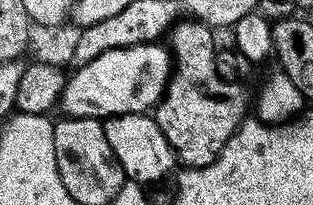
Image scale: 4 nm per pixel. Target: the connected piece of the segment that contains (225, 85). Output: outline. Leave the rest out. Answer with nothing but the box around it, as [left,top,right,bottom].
[152,18,247,169]

